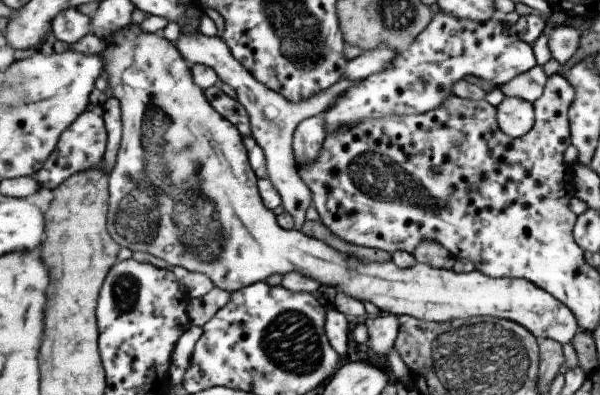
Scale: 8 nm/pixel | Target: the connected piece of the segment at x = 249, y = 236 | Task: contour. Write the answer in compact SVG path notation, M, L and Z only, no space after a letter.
M132 21L131 25L121 28L118 32L107 36L103 39L107 43L106 48L99 54L104 57L105 76L108 84L112 88L112 93L118 99L121 109L122 120L122 139L120 148L117 153L116 162L111 170L110 175L110 208L108 209L108 228L112 232L113 239L121 247L127 247L131 251L145 251L155 257L167 261L170 265L178 265L187 269L189 272L201 272L208 275L213 280L213 286L220 287L229 293L243 290L244 287L252 286L257 282L265 282L275 274L285 275L291 271L298 271L303 275L317 280L321 285L334 287L337 292L343 292L345 295L357 299L360 302L371 302L381 313L389 313L396 316L411 316L418 320L426 322L441 323L452 320L462 320L472 318L473 316L487 316L513 323L518 323L524 327L533 337L552 339L561 345L570 343L571 338L579 331L575 316L563 305L558 302L552 295L549 295L544 289L538 288L530 281L523 278L490 278L483 275L480 271L472 270L470 272L454 273L452 270L435 269L427 264L415 263L413 267L401 269L394 265L392 261L383 263L365 264L364 261L356 260L352 257L346 257L341 252L330 248L323 240L315 239L313 236L307 236L303 231L286 230L278 223L277 216L264 204L261 197L259 179L251 167L243 135L240 129L231 123L221 112L218 112L213 104L207 99L204 89L199 87L194 80L192 65L189 63L177 46L160 32L149 33L143 31L139 24Z

